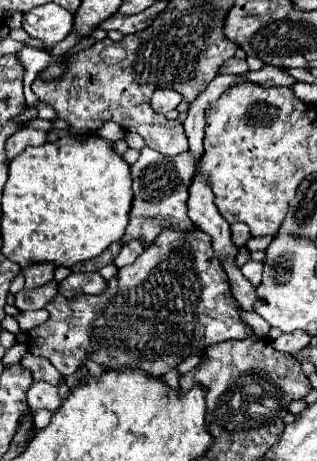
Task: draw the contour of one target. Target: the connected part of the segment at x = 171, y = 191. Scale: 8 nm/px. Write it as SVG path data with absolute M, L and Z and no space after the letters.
M265 65L261 71L249 71L245 75L217 75L209 87L195 99L195 103L189 107L189 115L183 123L185 127L185 135L189 141L189 149L181 155L175 157L167 157L159 151L147 149L143 147L139 151L139 159L131 165L131 179L133 179L133 203L131 203L131 217L129 217L129 225L127 225L127 233L121 237L121 245L137 239L141 241L145 247L153 245L153 241L157 239L157 235L163 229L175 229L175 231L191 231L195 229L195 223L189 219L187 215L187 199L189 199L189 185L193 181L195 169L197 169L197 161L203 153L203 127L205 127L205 109L209 103L213 103L215 99L219 99L219 95L229 89L235 83L243 83L243 81L251 81L251 83L259 83L263 87L291 87L295 83L293 77L289 77L281 67L273 67L273 65Z

